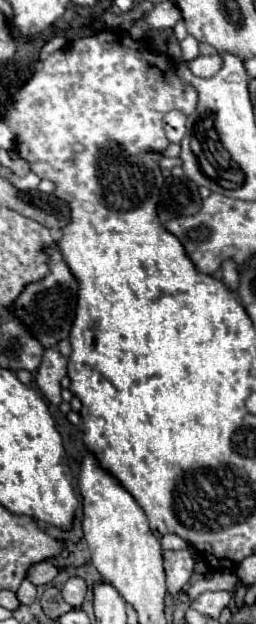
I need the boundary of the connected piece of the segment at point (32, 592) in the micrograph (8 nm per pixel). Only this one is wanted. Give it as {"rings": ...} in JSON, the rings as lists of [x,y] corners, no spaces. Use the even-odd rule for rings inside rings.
{"rings":[[[25,580],[25,584],[19,586],[17,596],[19,596],[21,604],[31,604],[35,600],[35,596],[37,596],[37,590],[35,590],[35,586],[29,580]]]}

